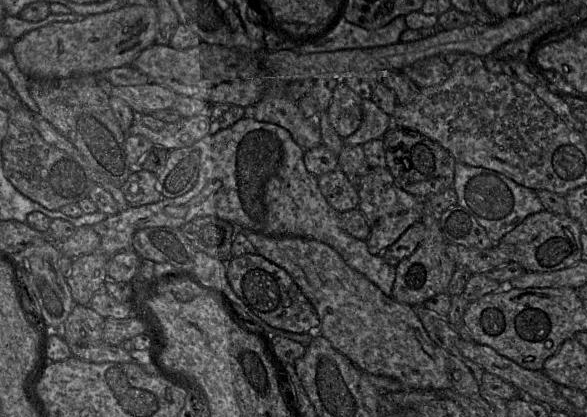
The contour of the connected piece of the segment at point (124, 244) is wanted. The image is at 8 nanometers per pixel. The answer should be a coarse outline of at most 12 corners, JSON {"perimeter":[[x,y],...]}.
{"perimeter":[[254,118],[192,146],[182,196],[91,225],[93,253],[214,216],[323,242],[392,297],[396,268],[342,228],[285,128]]}

